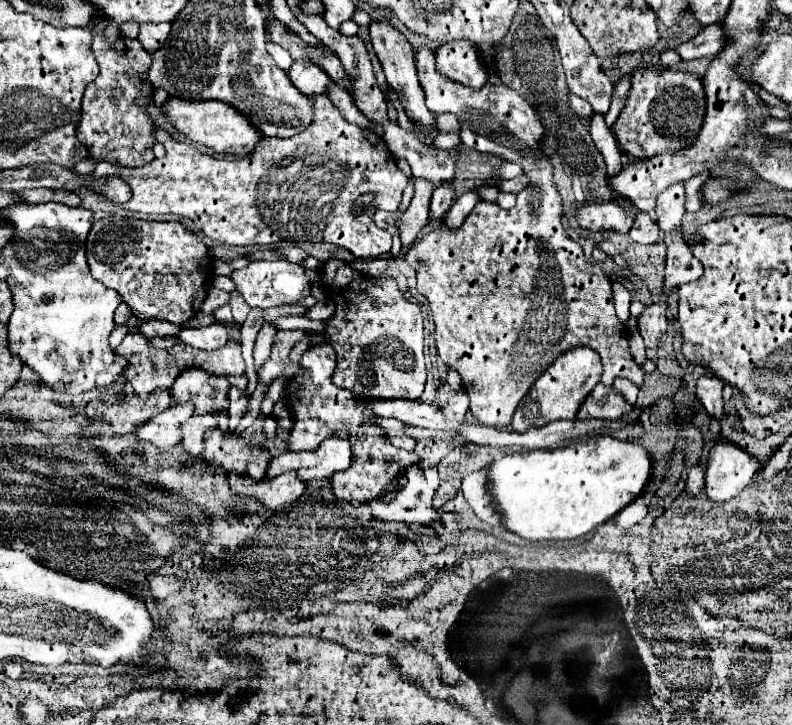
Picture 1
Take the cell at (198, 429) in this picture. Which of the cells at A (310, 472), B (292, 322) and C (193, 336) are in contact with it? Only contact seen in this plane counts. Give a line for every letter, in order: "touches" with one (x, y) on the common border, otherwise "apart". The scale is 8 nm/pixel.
A: apart
B: apart
C: apart

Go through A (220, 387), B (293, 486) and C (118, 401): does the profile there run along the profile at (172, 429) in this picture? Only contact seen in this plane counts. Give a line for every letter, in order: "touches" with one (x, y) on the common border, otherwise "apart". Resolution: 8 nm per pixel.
A: touches (186, 402)
B: apart
C: touches (154, 416)

